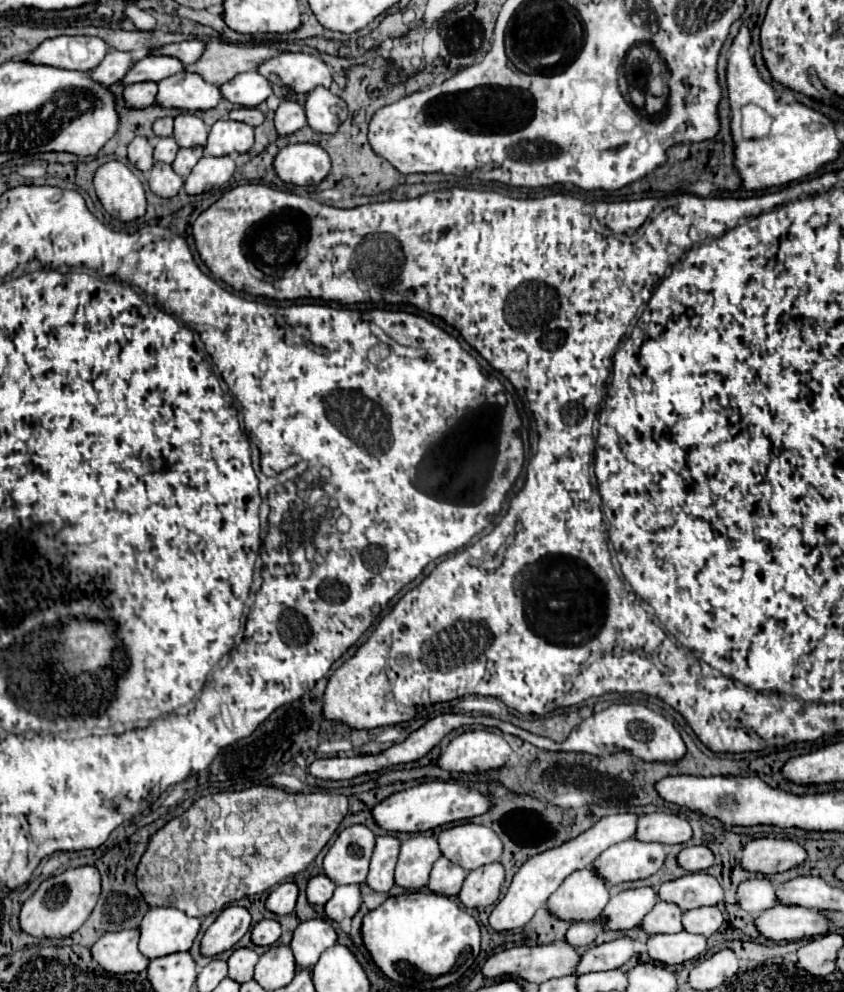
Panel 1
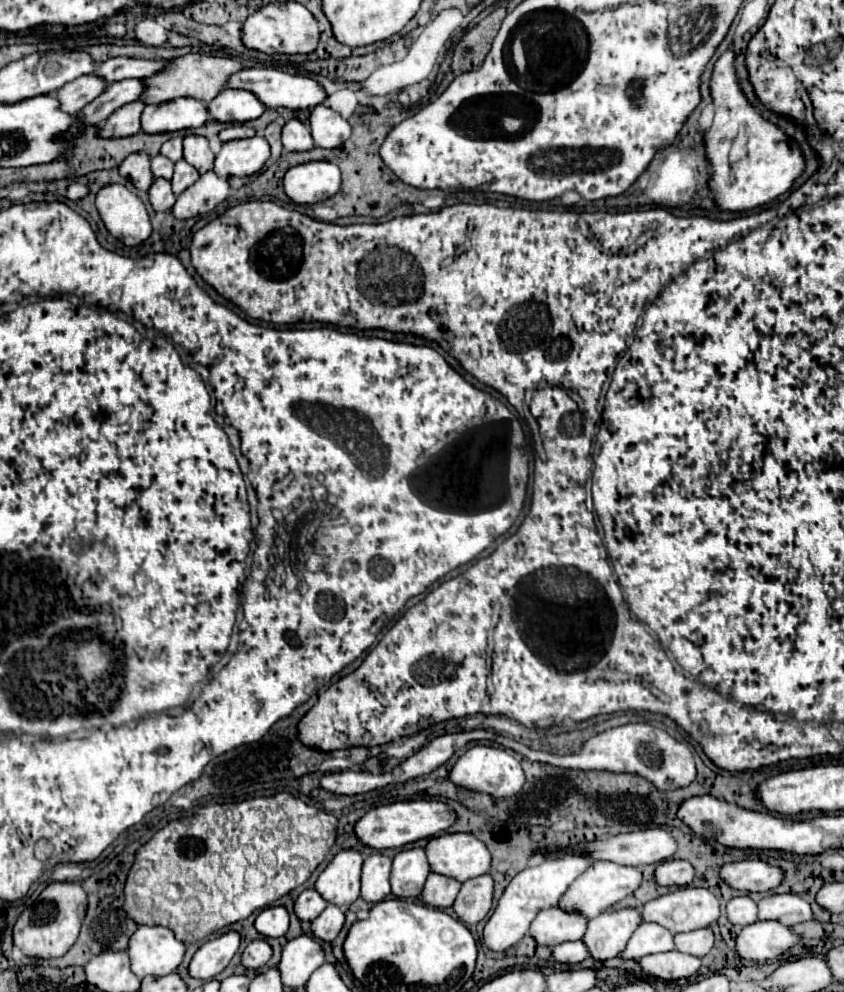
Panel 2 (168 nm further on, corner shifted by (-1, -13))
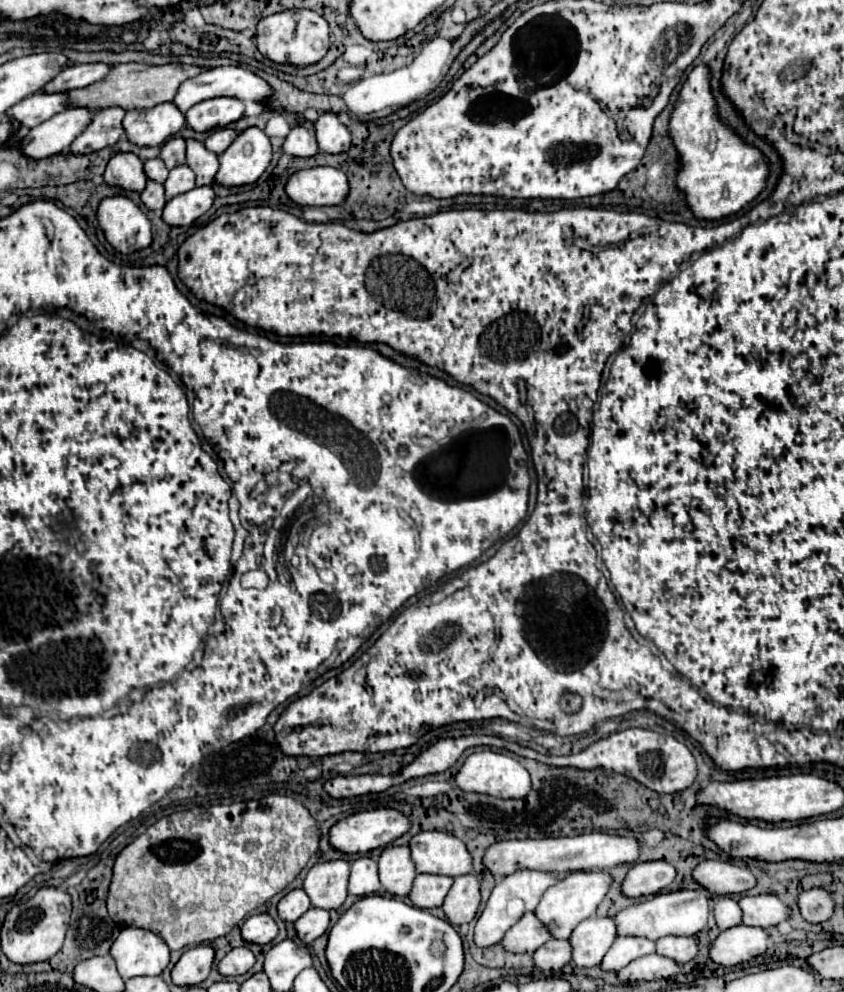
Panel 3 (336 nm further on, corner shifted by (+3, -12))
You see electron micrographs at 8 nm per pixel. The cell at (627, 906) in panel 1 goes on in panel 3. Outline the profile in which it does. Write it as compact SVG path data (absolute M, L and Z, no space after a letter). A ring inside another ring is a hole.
M589 917L579 923L571 937L571 963L577 967L595 967L615 941L615 921L609 917Z

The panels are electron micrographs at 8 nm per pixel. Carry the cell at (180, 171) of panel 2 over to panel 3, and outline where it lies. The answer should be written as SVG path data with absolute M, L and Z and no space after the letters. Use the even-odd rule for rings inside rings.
M179 165L169 171L169 177L165 181L165 197L173 199L175 195L187 193L195 189L195 173L187 165Z

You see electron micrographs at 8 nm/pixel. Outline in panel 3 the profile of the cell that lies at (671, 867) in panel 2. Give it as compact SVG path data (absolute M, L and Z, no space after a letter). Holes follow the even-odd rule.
M649 861L649 863L635 863L623 883L621 891L625 897L643 897L643 895L657 895L665 887L671 885L675 879L675 869L665 861Z

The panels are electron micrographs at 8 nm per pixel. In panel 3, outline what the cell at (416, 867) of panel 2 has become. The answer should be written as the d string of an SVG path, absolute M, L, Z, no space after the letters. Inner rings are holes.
M387 847L379 855L379 879L381 887L391 895L407 895L415 879L415 865L411 861L409 847Z

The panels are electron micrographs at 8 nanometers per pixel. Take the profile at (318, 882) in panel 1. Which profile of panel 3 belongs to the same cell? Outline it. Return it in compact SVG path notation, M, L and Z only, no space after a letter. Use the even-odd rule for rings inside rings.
M303 889L289 891L279 903L277 903L277 915L283 921L297 921L307 909L311 907L311 901Z

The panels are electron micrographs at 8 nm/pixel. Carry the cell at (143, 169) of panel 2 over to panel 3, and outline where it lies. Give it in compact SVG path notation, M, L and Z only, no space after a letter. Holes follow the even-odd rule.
M115 153L115 157L111 157L111 161L107 163L103 181L111 187L121 187L125 191L141 193L147 183L143 161L133 153Z

